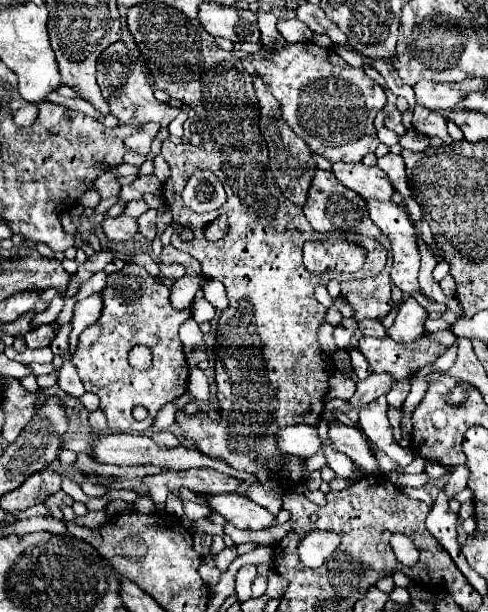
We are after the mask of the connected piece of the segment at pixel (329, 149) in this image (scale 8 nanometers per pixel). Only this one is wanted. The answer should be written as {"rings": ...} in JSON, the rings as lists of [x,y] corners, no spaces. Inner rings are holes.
{"rings":[[[298,42],[274,50],[270,60],[250,62],[270,84],[288,126],[314,154],[330,162],[360,162],[380,144],[374,118],[384,108],[386,94],[362,68],[350,66],[332,48],[320,48],[314,42]]]}

